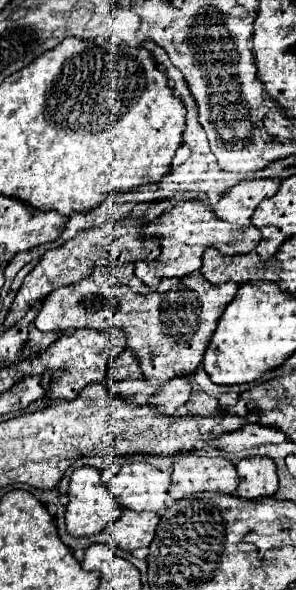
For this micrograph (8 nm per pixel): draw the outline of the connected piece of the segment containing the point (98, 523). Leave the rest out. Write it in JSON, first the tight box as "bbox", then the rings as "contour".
{"bbox":[66,466,122,536],"contour":[[[84,466],[74,470],[70,478],[70,490],[68,490],[68,506],[66,506],[66,526],[70,536],[92,536],[102,532],[108,524],[112,524],[122,514],[122,508],[116,506],[116,500],[112,498],[108,486],[102,480],[100,470]]]}

